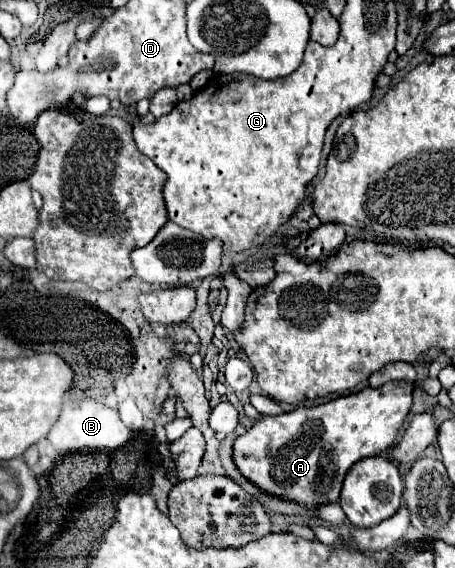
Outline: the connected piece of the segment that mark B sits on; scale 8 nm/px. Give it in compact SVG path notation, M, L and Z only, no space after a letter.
M79 398L79 400L67 400L63 404L63 410L51 428L47 440L53 444L57 452L71 452L71 450L83 450L83 448L99 448L99 450L115 450L123 444L127 444L131 438L131 430L119 420L119 414L113 408L103 406L95 398Z

